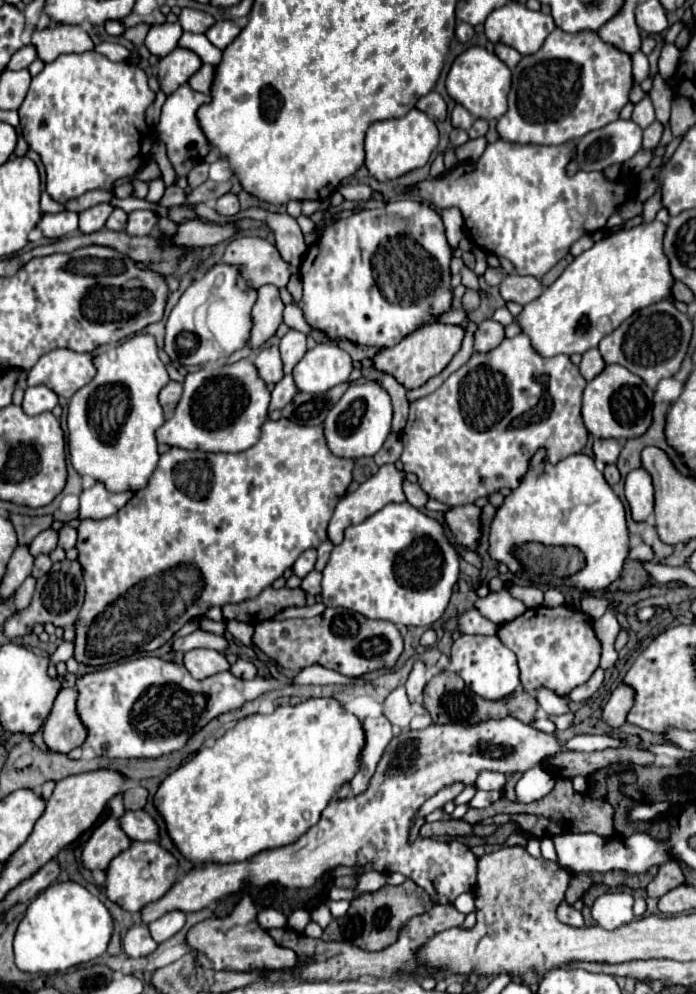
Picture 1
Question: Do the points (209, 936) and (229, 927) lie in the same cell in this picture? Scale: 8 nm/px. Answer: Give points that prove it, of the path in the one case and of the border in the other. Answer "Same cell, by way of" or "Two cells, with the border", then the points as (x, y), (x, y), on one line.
Same cell, by way of (214, 924)

